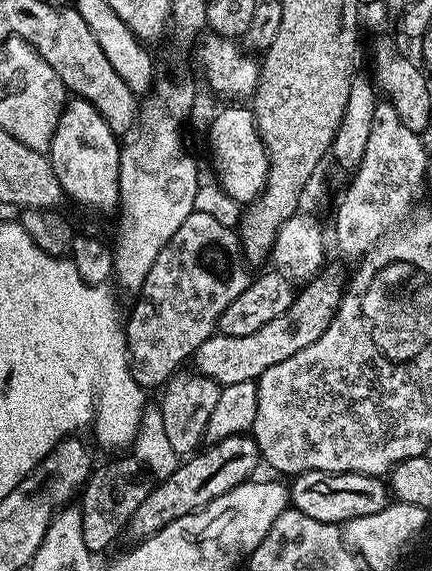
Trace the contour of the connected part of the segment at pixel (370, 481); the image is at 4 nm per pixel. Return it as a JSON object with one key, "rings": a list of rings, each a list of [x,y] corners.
{"rings":[[[304,471],[289,480],[288,488],[293,510],[308,513],[308,517],[316,517],[316,521],[325,523],[341,525],[356,517],[380,513],[380,509],[388,506],[387,484],[376,475],[361,475],[351,471]]]}

